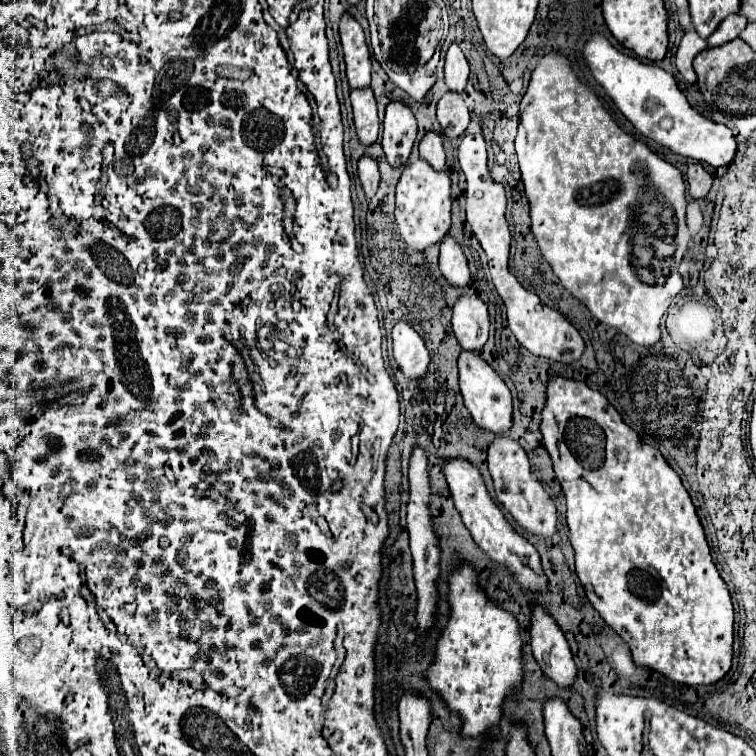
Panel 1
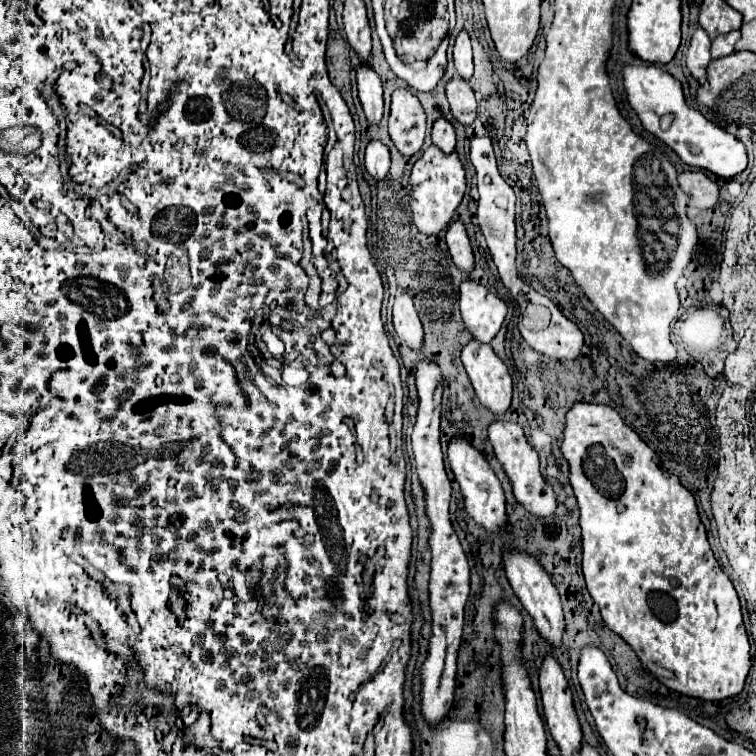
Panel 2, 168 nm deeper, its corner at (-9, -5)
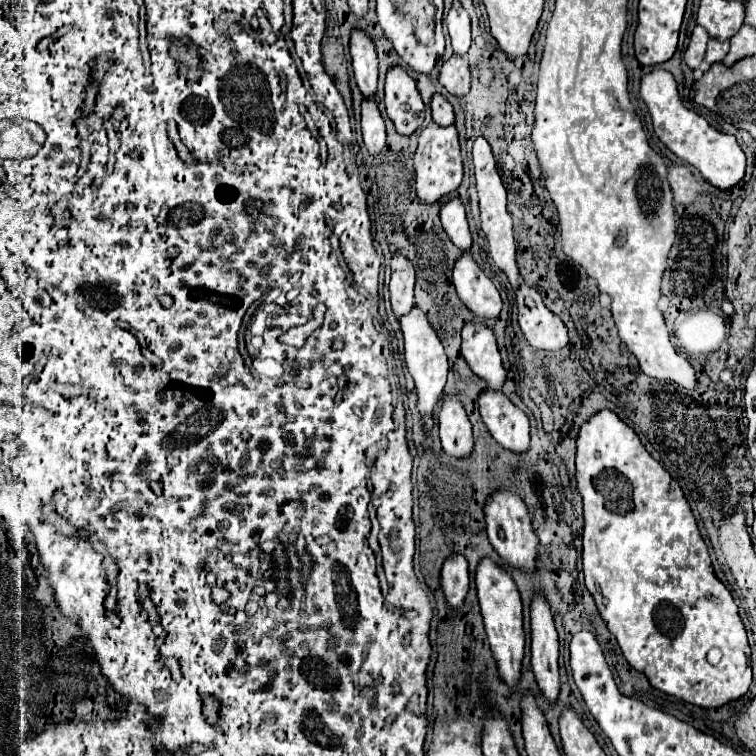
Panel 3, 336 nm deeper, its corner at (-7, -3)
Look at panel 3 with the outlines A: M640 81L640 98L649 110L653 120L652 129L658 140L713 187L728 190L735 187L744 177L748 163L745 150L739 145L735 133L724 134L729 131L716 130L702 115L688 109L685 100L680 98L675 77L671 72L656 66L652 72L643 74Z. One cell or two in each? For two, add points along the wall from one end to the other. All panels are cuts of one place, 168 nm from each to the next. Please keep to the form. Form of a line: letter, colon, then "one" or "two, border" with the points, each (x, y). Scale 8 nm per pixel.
A: one

